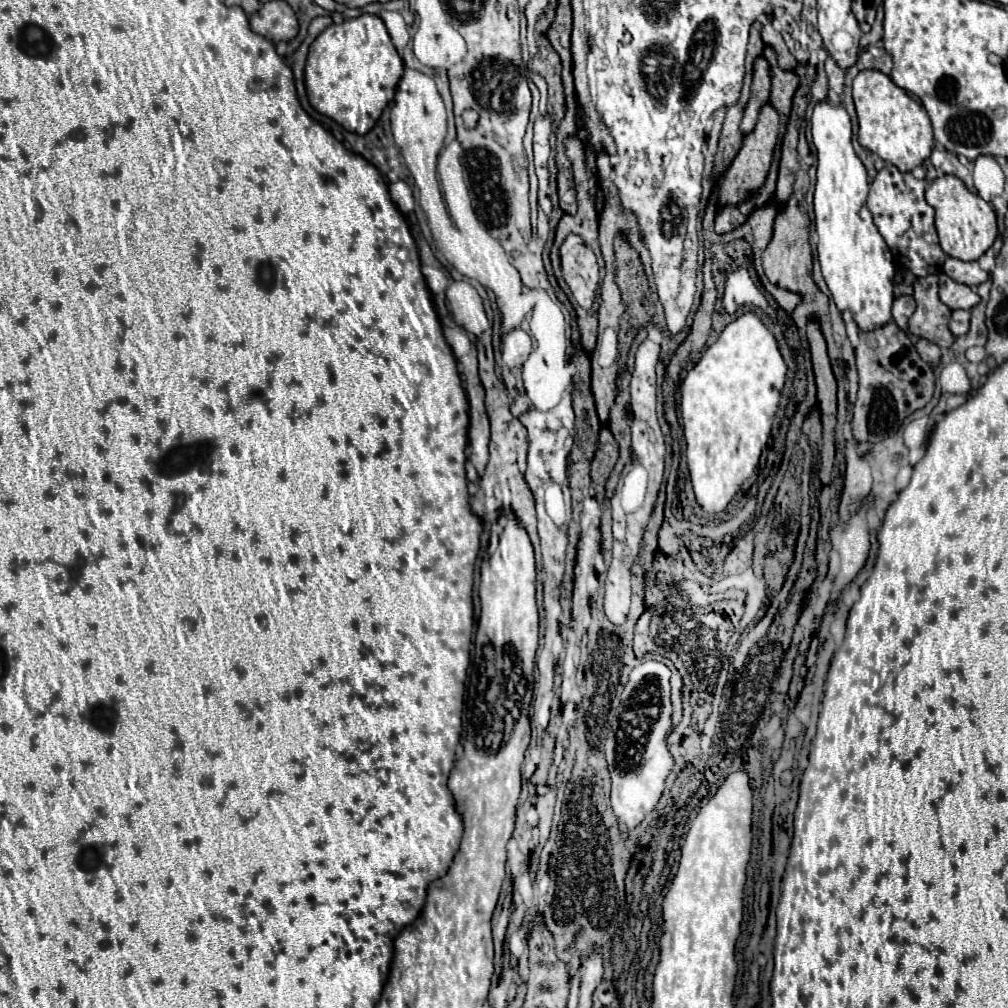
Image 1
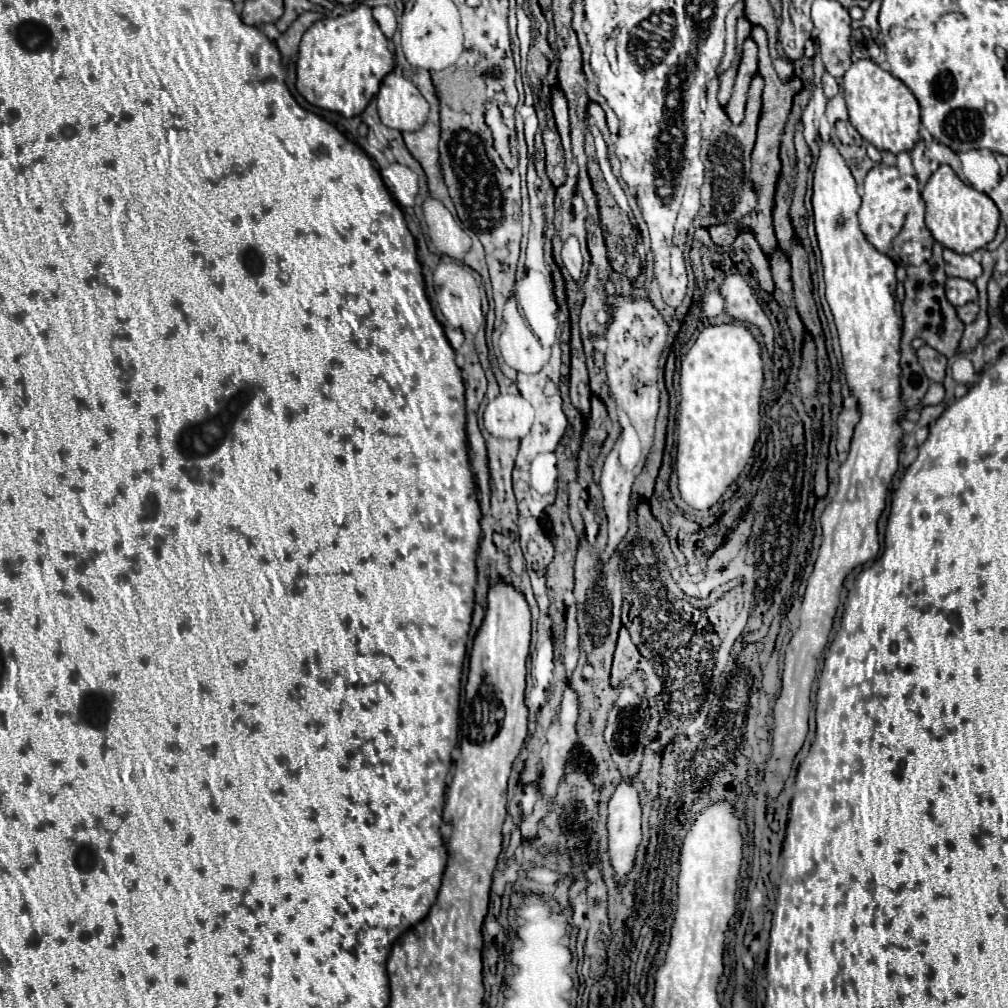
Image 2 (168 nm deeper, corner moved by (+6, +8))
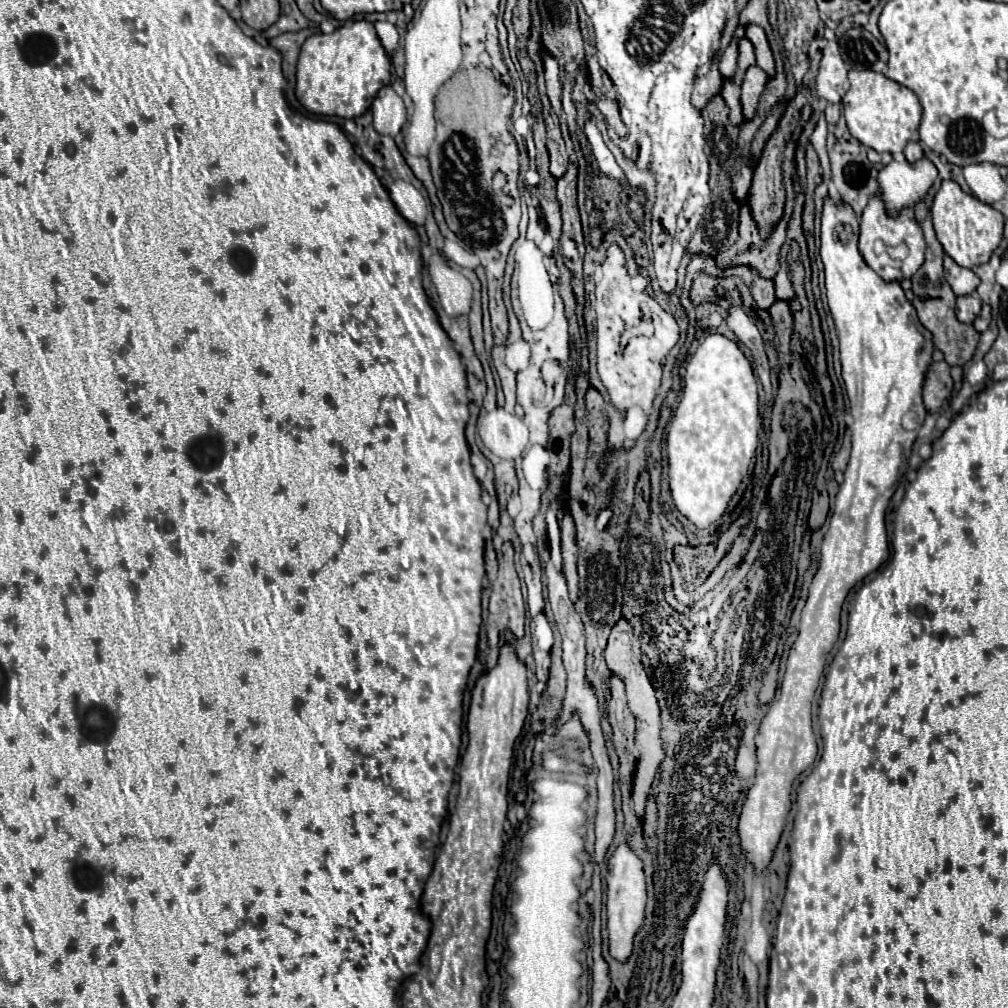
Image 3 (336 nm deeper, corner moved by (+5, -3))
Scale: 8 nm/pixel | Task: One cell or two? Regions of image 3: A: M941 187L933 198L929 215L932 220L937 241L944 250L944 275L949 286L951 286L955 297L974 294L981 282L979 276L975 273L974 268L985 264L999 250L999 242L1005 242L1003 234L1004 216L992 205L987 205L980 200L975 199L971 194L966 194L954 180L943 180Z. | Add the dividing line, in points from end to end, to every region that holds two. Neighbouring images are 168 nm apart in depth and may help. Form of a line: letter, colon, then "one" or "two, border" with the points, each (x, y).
A: two, border (944, 255), (948, 255), (960, 265), (973, 269)

